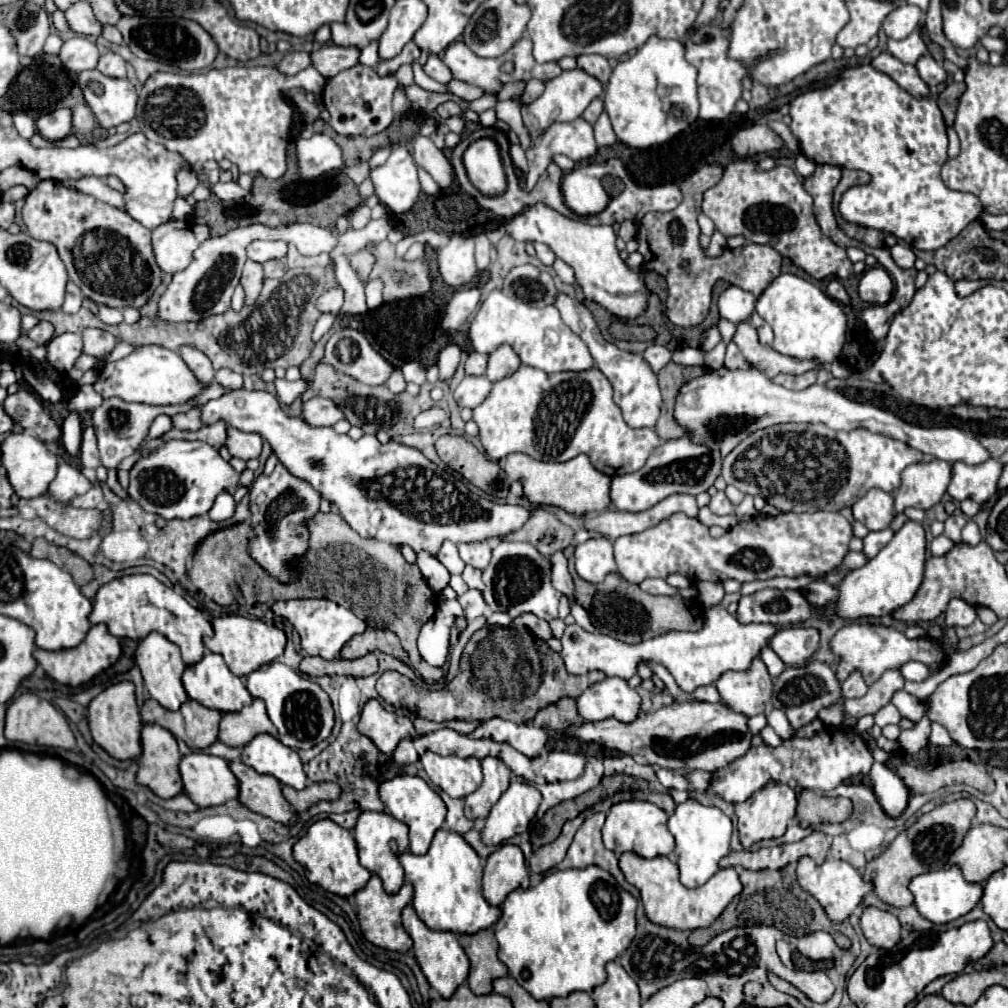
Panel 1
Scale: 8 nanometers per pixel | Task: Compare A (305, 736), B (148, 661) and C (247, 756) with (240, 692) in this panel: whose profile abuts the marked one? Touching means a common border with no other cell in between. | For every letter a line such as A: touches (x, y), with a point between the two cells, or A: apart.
A: touches (248, 689)
B: touches (183, 686)
C: apart

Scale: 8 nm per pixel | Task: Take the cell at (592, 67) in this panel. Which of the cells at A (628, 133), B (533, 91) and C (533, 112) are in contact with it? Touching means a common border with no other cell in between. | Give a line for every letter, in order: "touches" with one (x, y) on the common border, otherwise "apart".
A: touches (610, 76)
B: apart
C: touches (591, 75)

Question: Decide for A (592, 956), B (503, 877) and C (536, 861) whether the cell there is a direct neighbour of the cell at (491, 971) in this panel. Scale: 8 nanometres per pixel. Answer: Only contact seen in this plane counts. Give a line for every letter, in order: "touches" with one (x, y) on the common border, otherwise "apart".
A: touches (497, 952)
B: apart
C: apart

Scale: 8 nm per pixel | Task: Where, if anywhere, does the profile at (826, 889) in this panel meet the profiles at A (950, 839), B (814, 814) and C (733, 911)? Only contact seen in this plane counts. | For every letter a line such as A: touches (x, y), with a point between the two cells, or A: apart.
A: touches (868, 881)
B: apart
C: touches (814, 898)

